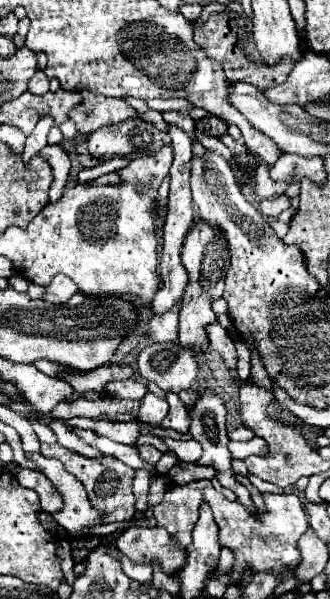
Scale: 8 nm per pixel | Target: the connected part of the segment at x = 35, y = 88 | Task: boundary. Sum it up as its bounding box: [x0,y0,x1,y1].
[29,72,49,94]

